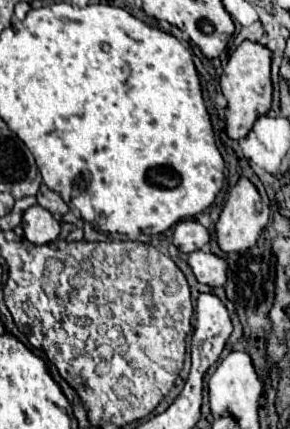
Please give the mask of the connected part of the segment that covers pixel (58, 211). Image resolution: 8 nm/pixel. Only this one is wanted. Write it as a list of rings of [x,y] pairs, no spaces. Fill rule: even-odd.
[[[46,184],[40,186],[40,190],[38,190],[38,194],[36,194],[36,200],[38,200],[40,206],[48,208],[48,210],[50,210],[52,214],[56,214],[56,216],[64,216],[64,214],[68,212],[68,206],[66,206],[64,200],[60,198],[60,194],[54,192],[54,190],[50,190]]]

